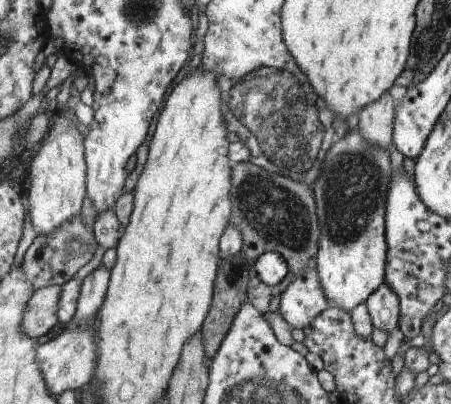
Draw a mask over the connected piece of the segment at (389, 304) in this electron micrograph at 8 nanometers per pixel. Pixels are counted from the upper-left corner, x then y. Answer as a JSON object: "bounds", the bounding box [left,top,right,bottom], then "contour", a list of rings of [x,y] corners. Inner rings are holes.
{"bounds":[366,282,401,334],"contour":[[[384,282],[376,292],[372,292],[366,304],[368,304],[375,328],[385,330],[388,334],[392,330],[399,328],[401,316],[400,303],[399,294],[392,290],[392,287],[387,282]]]}

